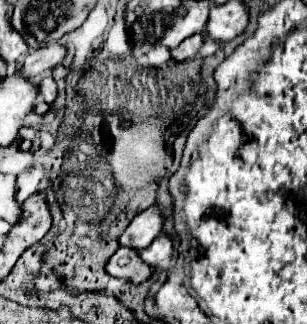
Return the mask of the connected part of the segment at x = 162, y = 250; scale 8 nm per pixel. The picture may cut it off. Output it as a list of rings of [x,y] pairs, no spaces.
[[[159,234],[151,242],[151,246],[141,250],[141,258],[153,268],[159,268],[163,262],[167,262],[171,254],[173,254],[173,238],[169,234]]]

